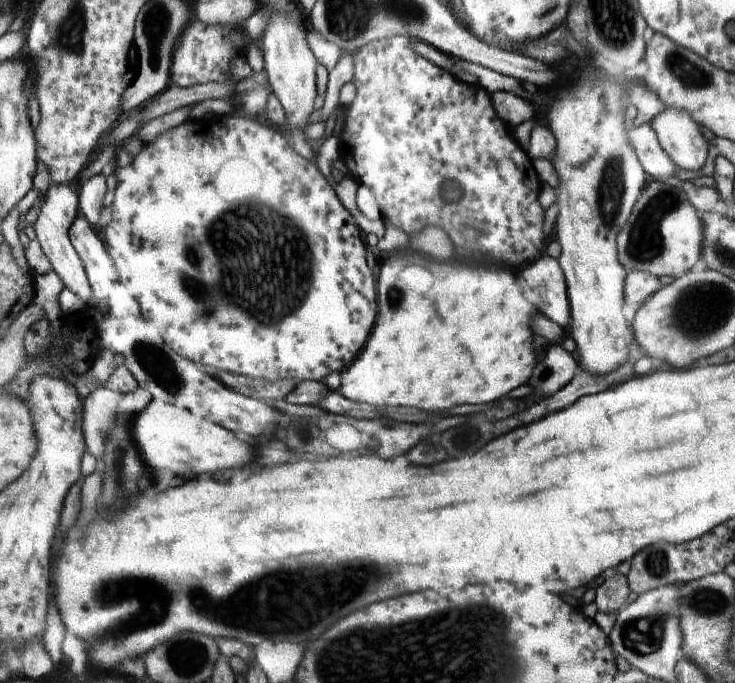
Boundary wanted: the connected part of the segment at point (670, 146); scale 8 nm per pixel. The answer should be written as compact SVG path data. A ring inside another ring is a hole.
M664 108L651 120L660 146L678 168L698 172L708 156L708 140L686 110Z

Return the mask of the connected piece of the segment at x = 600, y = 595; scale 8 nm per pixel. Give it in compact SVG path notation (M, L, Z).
M615 572L614 576L606 578L594 589L596 594L594 602L597 609L606 614L612 614L623 606L631 592L626 576L618 574L618 572Z

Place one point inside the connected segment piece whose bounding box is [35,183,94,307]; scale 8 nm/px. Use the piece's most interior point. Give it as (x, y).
(59, 207)

